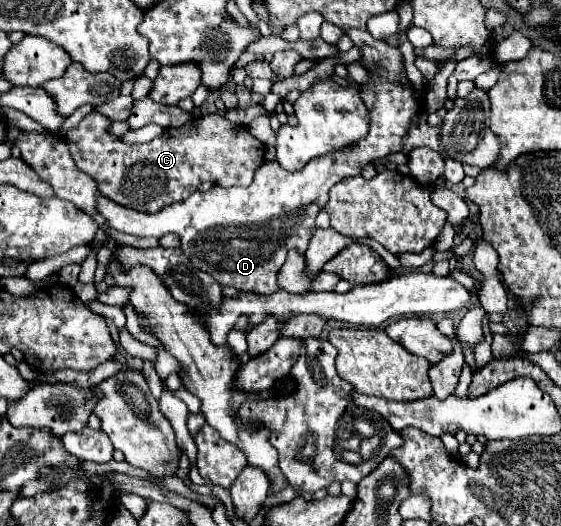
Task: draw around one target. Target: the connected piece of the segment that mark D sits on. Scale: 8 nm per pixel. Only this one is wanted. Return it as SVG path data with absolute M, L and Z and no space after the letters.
M369 74L369 82L365 82L365 86L361 86L361 98L371 112L369 114L371 130L369 130L367 138L363 138L361 142L351 144L347 148L337 148L337 152L327 152L325 156L313 158L299 172L287 172L279 166L279 162L265 162L255 172L253 184L247 188L213 186L211 190L195 192L193 196L189 196L189 200L171 204L153 216L143 214L143 212L135 212L131 208L119 206L119 204L113 204L109 198L97 194L97 212L105 218L105 224L117 232L125 232L125 234L133 234L137 237L155 238L165 236L169 232L177 234L181 238L183 254L187 258L191 258L191 262L199 270L209 272L221 286L233 286L237 290L255 292L255 294L273 294L279 290L277 272L285 264L287 252L297 250L297 252L305 254L309 240L315 232L315 216L321 208L325 208L325 204L329 200L329 188L333 188L333 184L341 182L345 176L359 176L363 164L383 160L391 154L401 152L403 150L403 136L407 134L413 116L421 114L421 110L423 110L423 100L421 98L417 100L413 96L413 82L407 78L401 82L391 82L387 78Z

